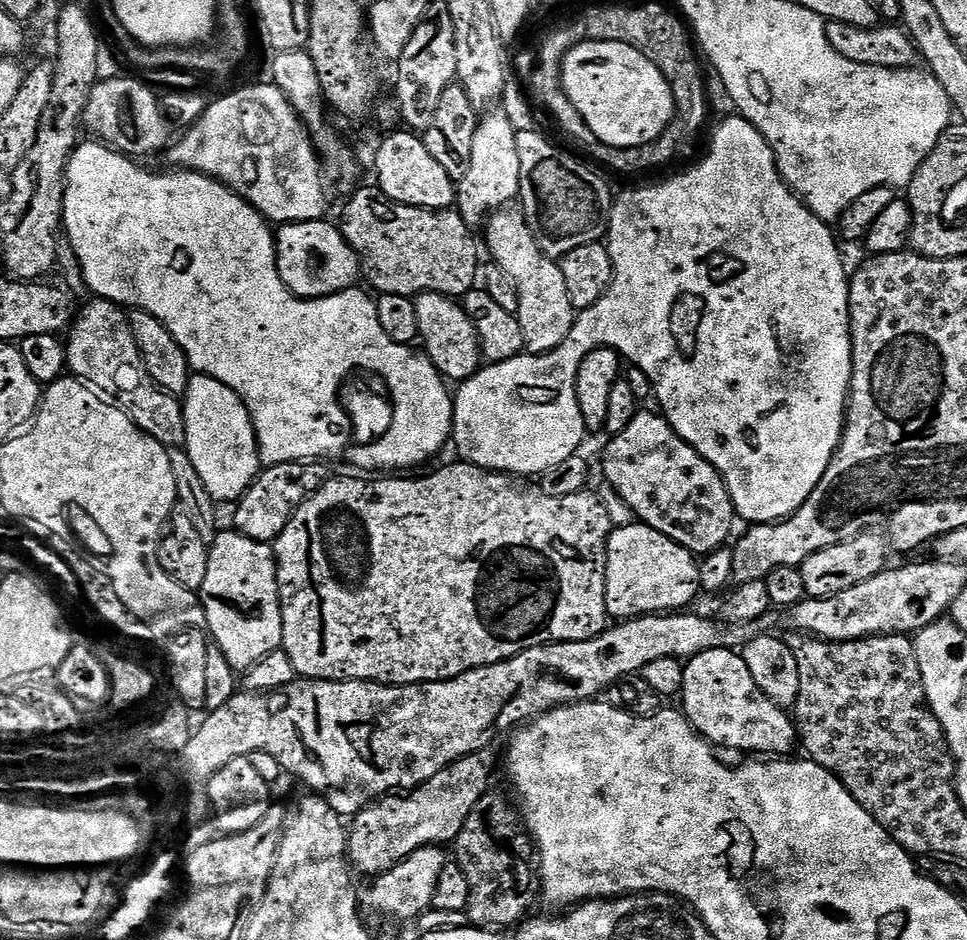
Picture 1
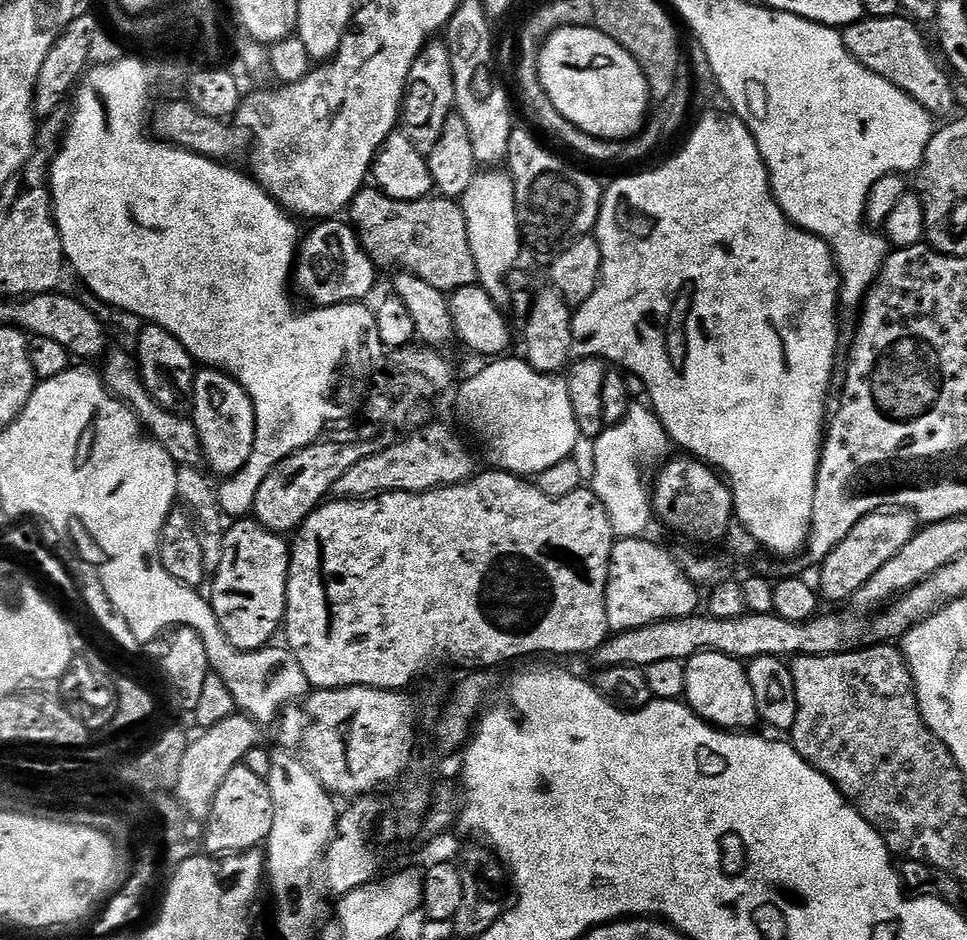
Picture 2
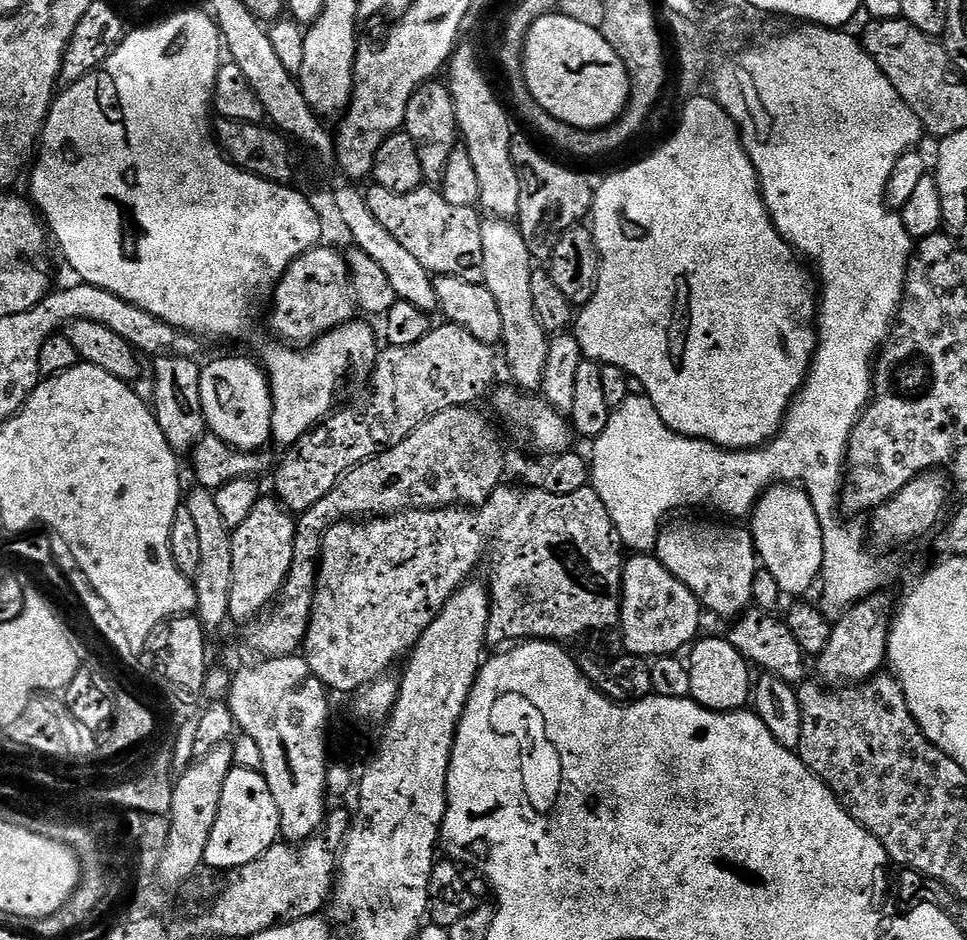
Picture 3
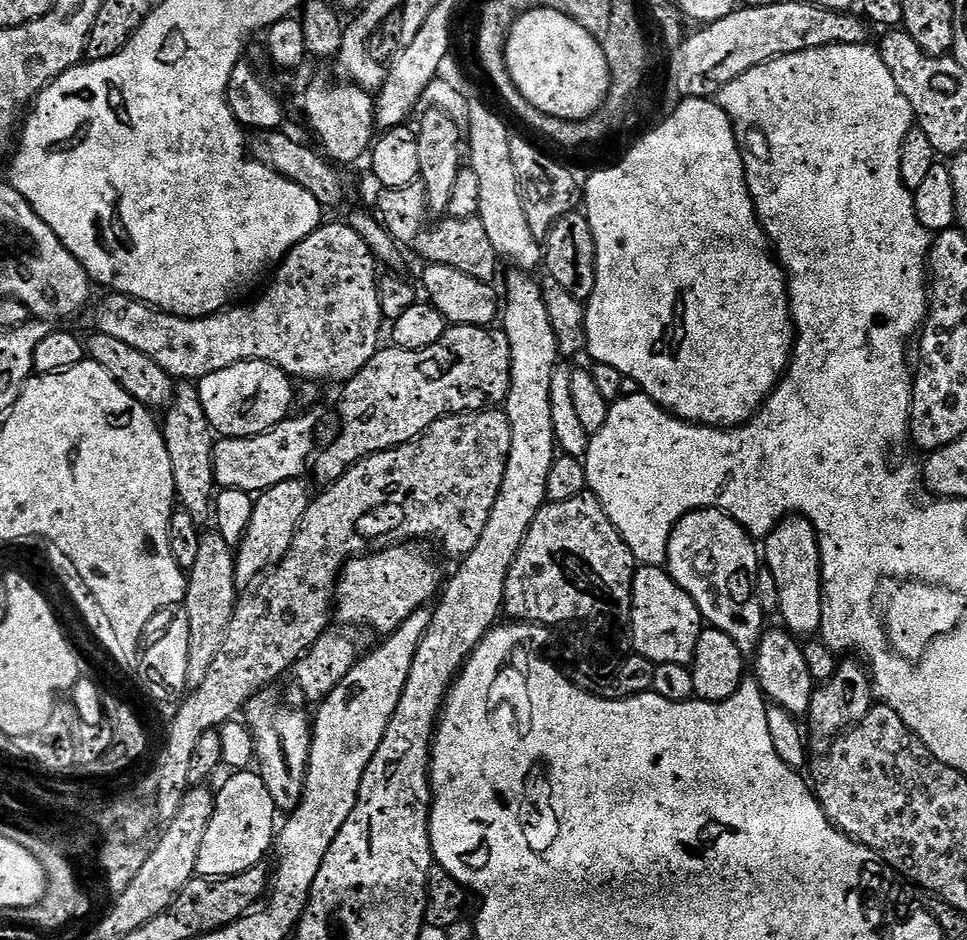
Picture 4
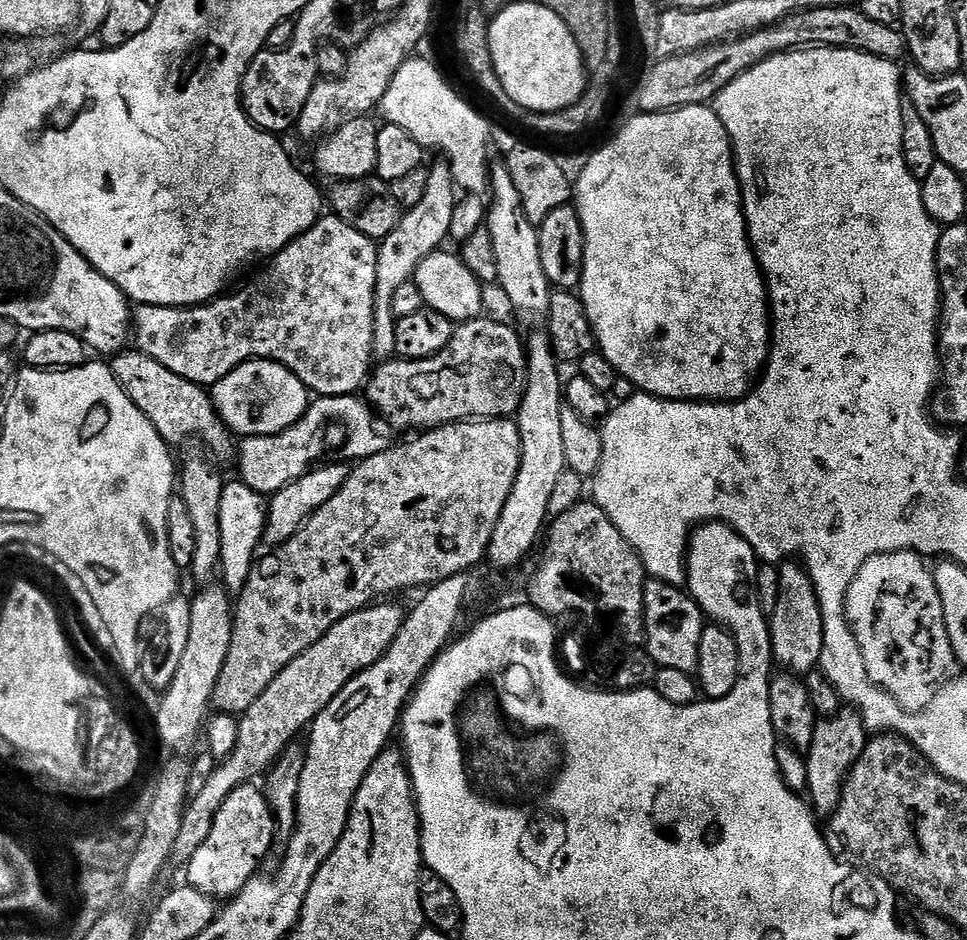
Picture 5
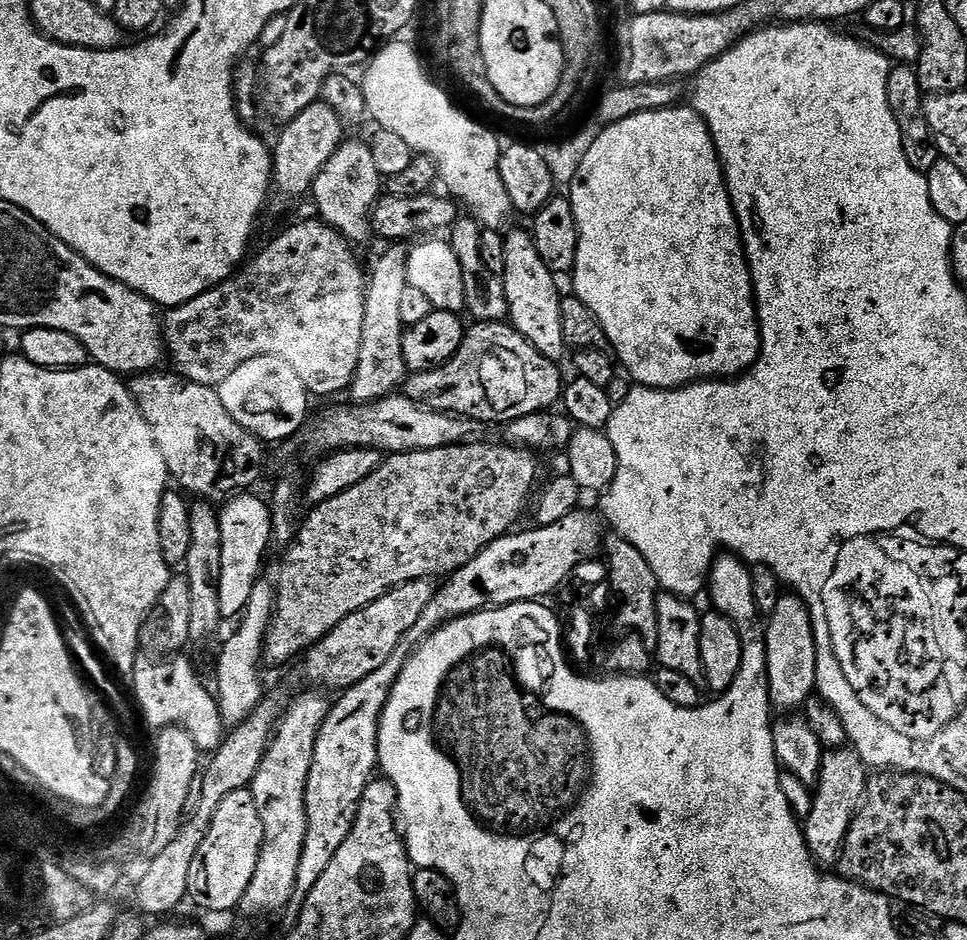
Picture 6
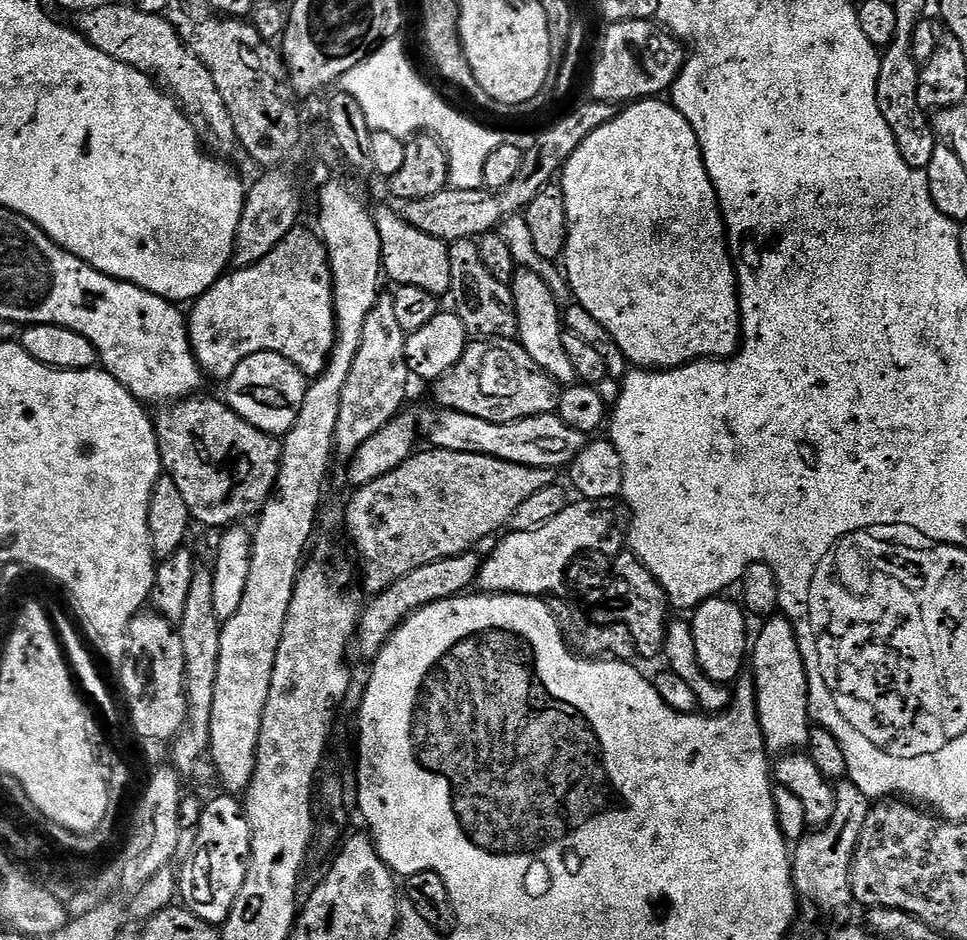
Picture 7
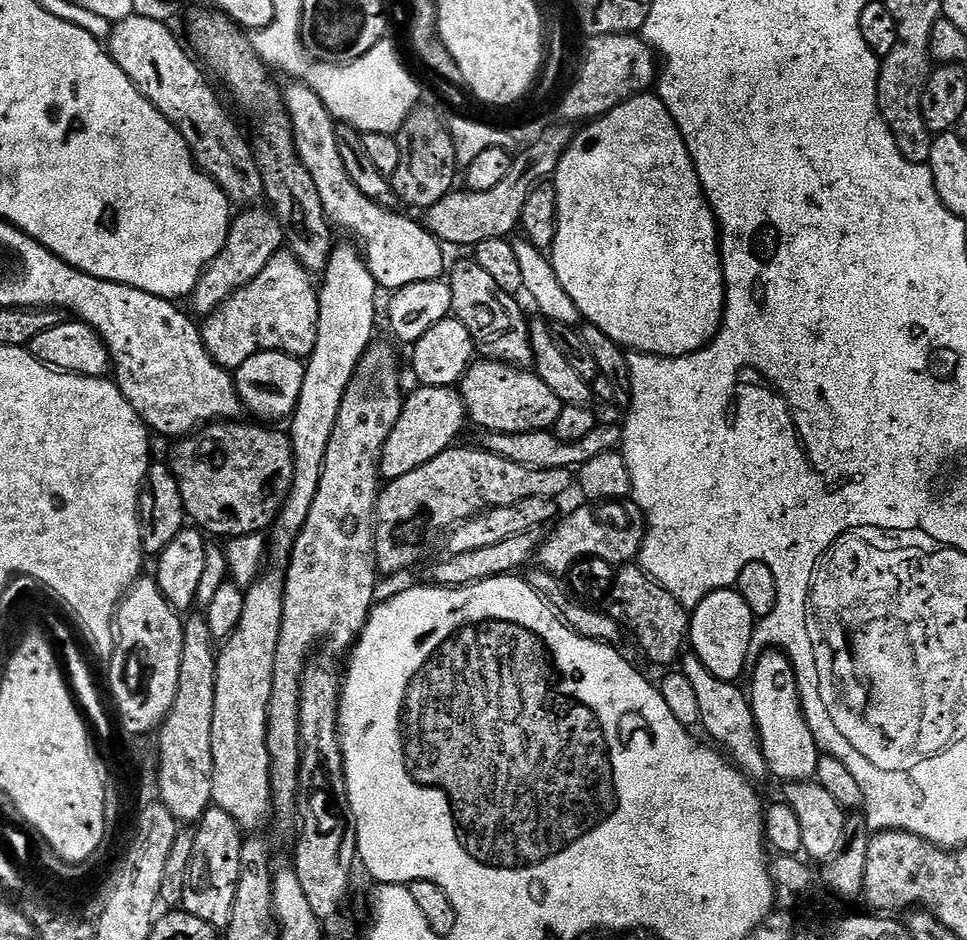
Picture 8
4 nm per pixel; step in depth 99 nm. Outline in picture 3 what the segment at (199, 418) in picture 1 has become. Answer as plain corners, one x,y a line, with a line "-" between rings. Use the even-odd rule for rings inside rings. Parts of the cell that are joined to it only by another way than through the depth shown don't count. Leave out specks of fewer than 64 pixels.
224,356
221,360
212,360
200,369
200,389
202,390
202,410
207,431
215,439
229,444
240,452
261,451
264,443
272,440
272,391
267,375
259,363
243,360
240,356

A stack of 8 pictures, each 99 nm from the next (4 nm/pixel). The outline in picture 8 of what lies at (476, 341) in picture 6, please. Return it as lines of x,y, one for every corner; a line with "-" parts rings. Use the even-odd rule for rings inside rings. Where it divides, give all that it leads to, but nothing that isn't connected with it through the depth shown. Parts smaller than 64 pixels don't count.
477,359
460,381
458,391
464,399
469,421
485,428
488,434
501,432
513,436
555,429
562,407
558,394
535,371
521,370
502,360

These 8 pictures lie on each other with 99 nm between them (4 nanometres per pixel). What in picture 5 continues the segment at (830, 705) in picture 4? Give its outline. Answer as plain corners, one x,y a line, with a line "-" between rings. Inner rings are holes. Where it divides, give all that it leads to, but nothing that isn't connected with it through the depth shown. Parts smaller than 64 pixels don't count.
840,710
834,716
817,719
810,746
806,750
806,796
811,807
821,817
824,815
824,818
831,817
836,811
836,804
840,801
840,789
843,788
849,772
858,762
870,739
870,732
865,727
860,713
856,710
847,711

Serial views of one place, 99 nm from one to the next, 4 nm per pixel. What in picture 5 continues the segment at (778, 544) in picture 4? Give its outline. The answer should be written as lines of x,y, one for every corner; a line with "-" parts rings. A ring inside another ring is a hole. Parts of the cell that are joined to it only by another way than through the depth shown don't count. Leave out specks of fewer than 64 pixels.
784,562
778,568
780,574
780,593
776,599
776,607
770,612
770,631
772,634
772,654
775,663
780,663
781,669
792,674
811,672
820,663
820,655
824,651
824,619
820,613
820,603
816,597
816,588
803,567
796,562

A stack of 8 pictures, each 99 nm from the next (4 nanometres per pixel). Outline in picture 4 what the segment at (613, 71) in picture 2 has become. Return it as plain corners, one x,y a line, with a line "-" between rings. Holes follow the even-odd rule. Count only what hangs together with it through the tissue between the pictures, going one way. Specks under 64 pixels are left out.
535,8
513,22
508,31
508,41
504,43
504,65
508,67
512,85
520,91
522,98
526,98
528,104
533,104
537,112
559,120
584,120
599,111
612,82
603,43
578,26
574,18
558,10

